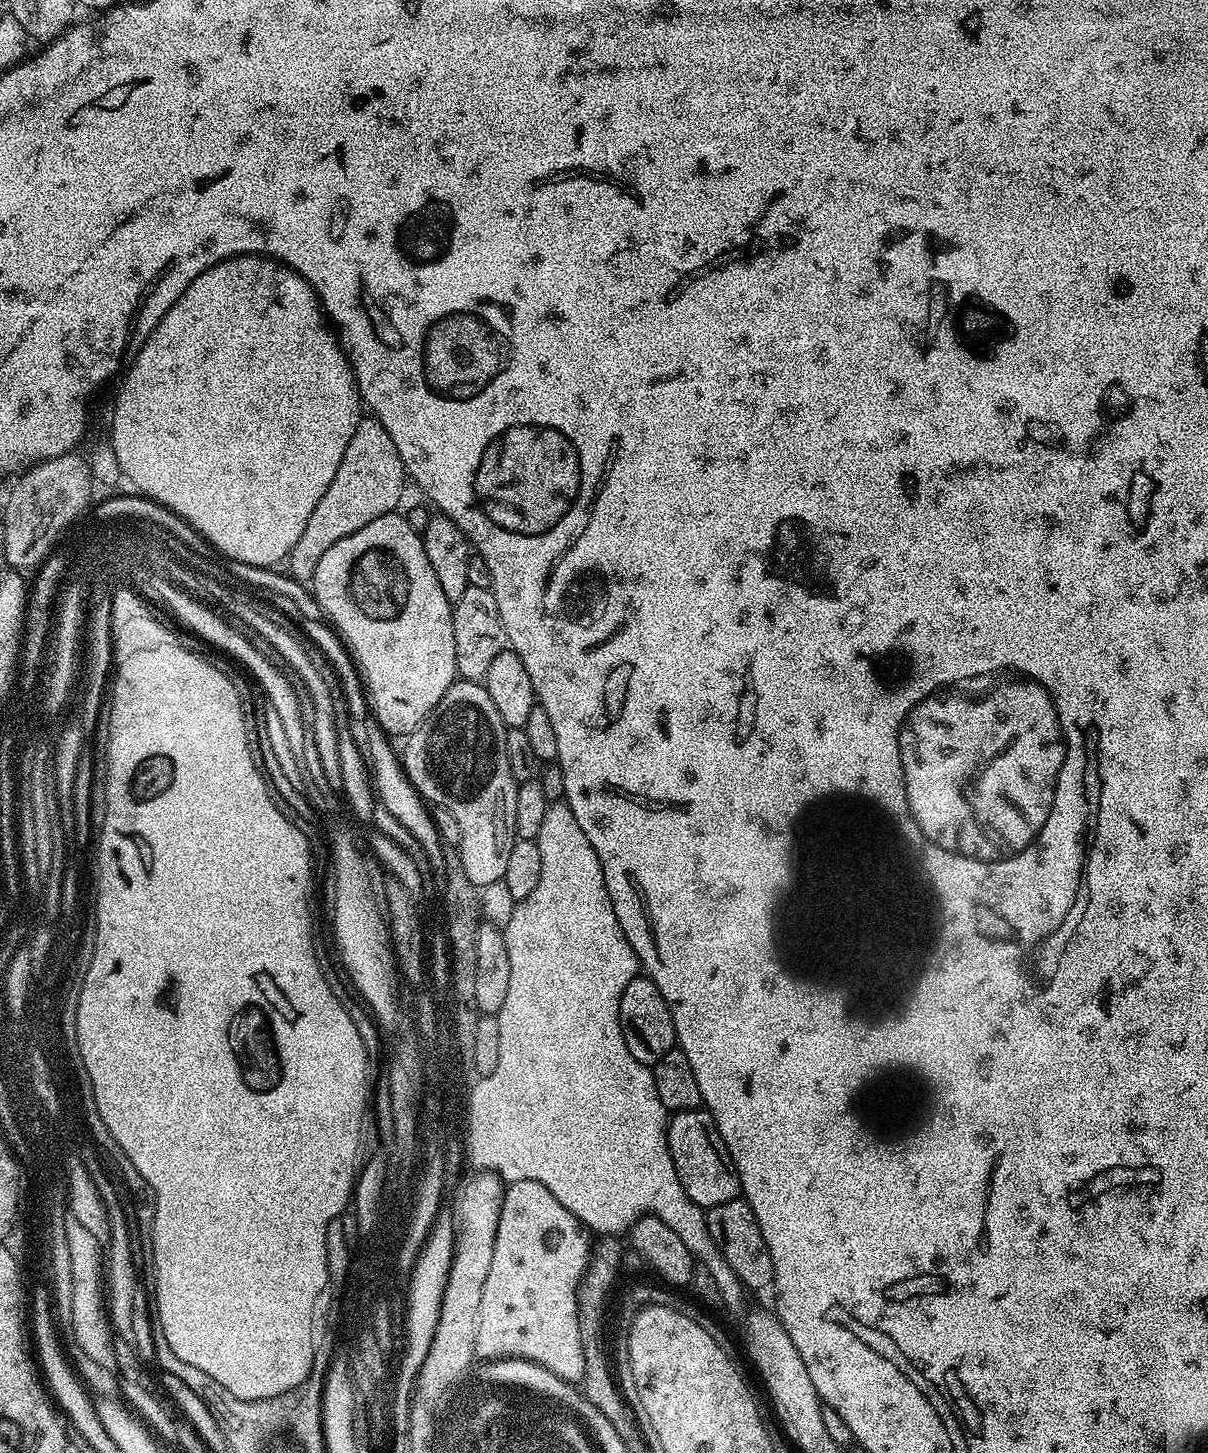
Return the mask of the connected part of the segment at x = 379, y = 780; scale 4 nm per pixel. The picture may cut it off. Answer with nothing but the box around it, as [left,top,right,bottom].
[366,718,447,878]

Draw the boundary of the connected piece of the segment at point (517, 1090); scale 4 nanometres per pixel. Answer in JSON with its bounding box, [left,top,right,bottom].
[466,802,730,1276]

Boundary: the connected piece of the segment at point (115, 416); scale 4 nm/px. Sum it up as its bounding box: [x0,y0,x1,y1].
[110,256,362,568]

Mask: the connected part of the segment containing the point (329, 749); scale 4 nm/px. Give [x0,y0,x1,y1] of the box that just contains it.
[232,602,343,794]

